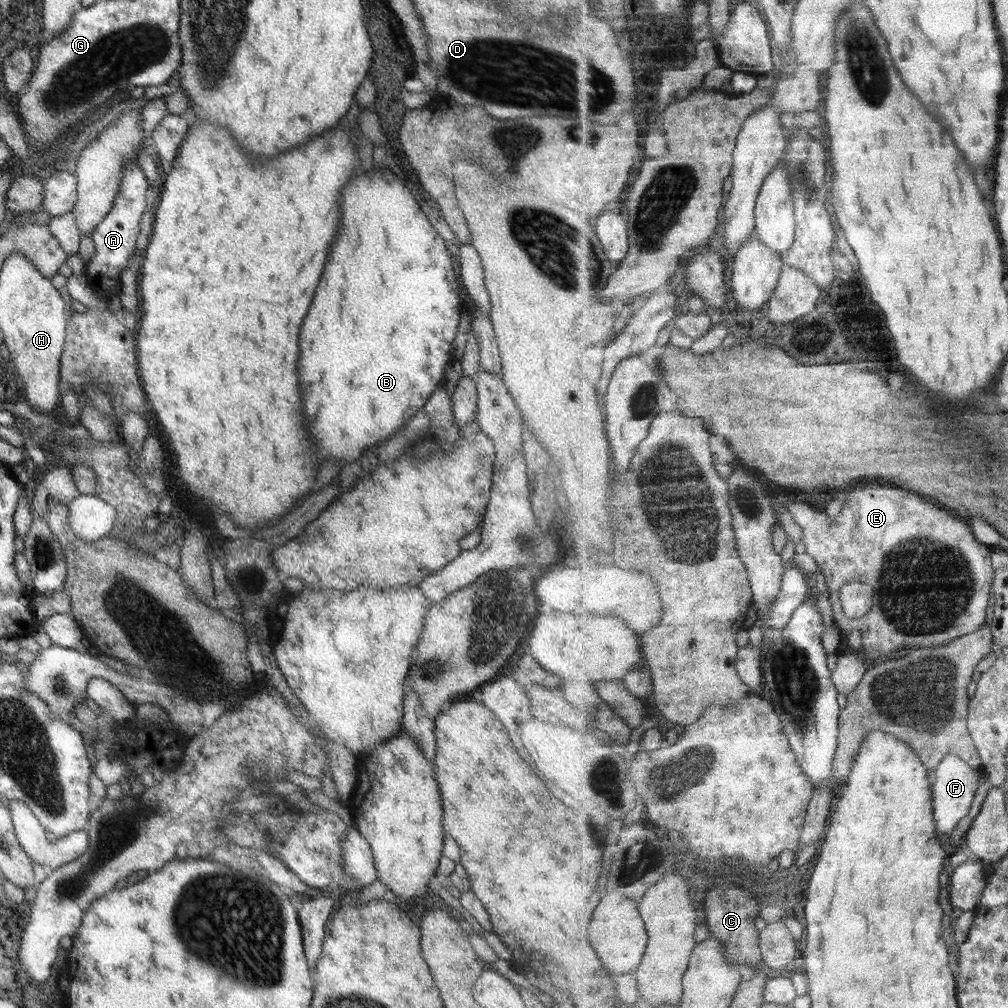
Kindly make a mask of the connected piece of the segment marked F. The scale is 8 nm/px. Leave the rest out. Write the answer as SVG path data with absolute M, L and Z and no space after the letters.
M948 754L936 768L932 783L934 817L937 830L951 835L957 825L969 814L977 789L980 787L981 773L965 762L958 754Z

